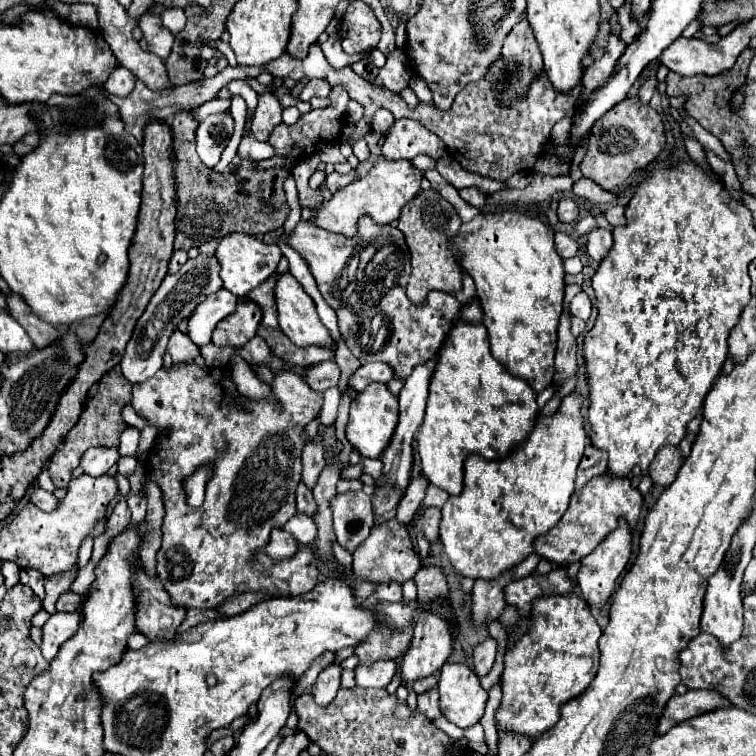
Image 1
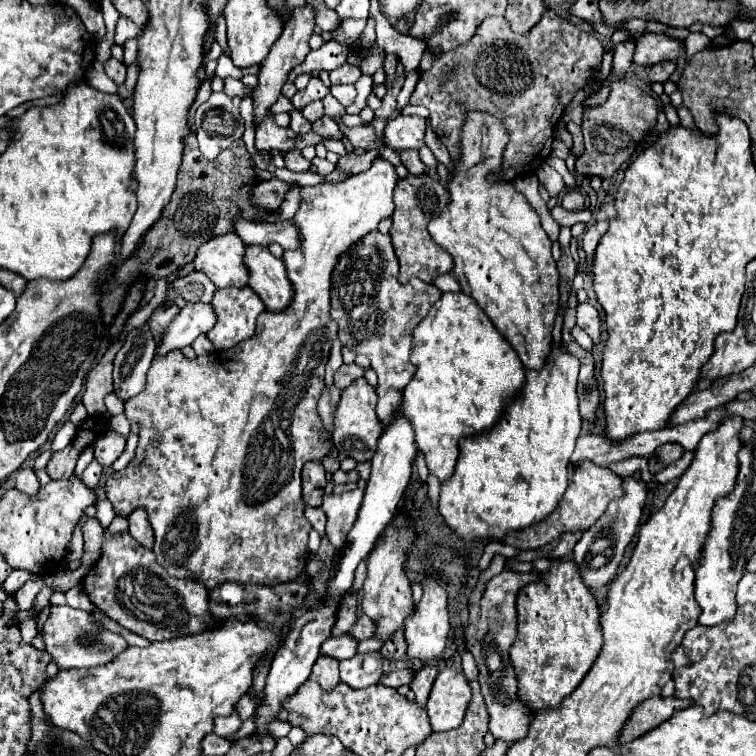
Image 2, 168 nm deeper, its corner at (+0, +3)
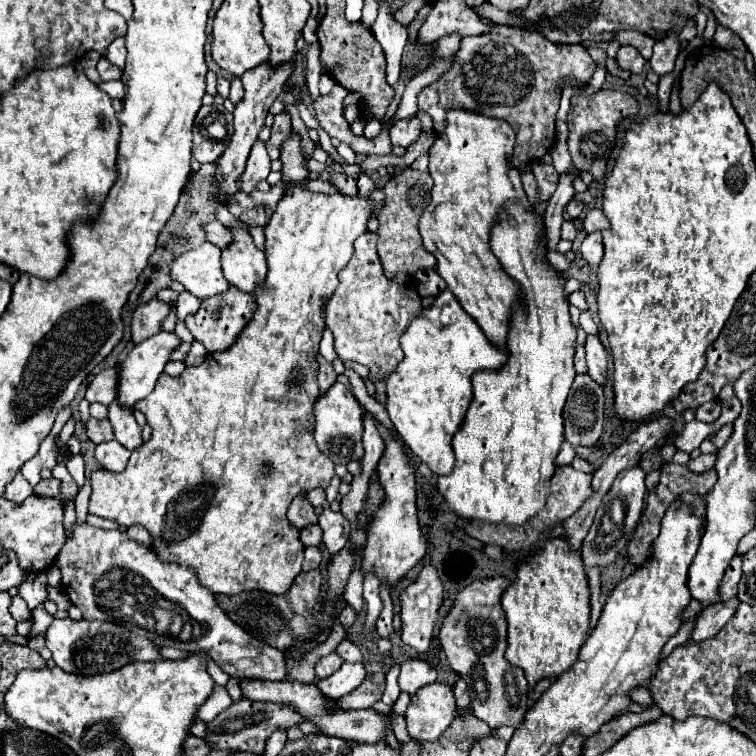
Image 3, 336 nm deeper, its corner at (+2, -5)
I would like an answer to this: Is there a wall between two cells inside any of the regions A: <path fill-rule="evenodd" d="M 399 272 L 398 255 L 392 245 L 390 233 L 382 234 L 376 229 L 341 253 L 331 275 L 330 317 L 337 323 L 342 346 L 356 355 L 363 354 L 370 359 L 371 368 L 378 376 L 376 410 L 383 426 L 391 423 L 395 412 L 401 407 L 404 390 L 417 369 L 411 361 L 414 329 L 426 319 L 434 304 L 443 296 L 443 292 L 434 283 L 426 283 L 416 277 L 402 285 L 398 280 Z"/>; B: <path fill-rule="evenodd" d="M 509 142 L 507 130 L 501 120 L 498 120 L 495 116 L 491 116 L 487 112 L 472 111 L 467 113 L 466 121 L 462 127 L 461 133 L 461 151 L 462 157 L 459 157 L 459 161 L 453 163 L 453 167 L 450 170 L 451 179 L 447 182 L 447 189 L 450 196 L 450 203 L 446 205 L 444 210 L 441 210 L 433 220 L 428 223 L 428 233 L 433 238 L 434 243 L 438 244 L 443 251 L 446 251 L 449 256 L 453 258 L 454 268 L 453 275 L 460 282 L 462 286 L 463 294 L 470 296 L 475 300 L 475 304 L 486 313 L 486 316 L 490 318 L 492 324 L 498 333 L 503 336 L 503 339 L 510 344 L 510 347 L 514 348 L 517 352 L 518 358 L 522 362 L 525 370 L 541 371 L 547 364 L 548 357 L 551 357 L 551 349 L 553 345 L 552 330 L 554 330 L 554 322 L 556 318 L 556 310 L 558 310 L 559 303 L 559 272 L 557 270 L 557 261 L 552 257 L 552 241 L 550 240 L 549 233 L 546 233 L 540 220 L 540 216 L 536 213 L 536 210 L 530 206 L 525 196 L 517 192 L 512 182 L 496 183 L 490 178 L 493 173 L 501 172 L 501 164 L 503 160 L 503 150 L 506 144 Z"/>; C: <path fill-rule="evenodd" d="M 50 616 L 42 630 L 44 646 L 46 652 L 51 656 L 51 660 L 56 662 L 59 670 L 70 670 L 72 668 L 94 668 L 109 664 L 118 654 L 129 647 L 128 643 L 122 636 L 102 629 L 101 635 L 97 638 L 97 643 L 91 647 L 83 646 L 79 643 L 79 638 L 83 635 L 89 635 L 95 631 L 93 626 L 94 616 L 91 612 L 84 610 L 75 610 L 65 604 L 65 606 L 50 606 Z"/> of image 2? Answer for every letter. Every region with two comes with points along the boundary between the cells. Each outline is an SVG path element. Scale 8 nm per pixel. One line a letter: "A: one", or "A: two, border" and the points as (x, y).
A: one
B: one
C: one

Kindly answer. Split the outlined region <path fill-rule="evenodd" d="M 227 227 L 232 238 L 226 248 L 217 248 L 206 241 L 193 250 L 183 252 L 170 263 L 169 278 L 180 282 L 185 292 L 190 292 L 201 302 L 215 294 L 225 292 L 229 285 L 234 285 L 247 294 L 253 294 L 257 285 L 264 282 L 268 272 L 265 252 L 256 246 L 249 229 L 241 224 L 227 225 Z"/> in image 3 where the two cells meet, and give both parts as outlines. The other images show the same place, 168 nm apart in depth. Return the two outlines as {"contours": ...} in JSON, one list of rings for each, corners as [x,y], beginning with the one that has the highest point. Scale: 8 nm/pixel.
{"contours":[[[[241,224],[227,227],[232,238],[221,252],[225,280],[242,292],[253,294],[268,272],[265,252],[256,246],[247,227]]],[[[204,244],[188,250],[170,263],[169,278],[180,282],[185,292],[190,292],[201,302],[229,288],[221,267],[222,249],[214,244]]]]}

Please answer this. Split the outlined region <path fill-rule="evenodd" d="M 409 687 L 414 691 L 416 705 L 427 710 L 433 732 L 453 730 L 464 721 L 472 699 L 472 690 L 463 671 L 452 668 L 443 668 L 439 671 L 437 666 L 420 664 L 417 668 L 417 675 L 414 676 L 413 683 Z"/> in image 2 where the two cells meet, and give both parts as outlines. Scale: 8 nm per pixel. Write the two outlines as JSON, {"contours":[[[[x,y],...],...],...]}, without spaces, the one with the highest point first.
{"contours":[[[[420,664],[417,668],[417,675],[414,676],[410,688],[414,691],[417,706],[426,709],[426,704],[430,697],[430,692],[439,674],[439,668],[431,664]]],[[[443,668],[436,675],[426,710],[433,732],[446,732],[458,728],[472,699],[469,680],[463,671]]]]}

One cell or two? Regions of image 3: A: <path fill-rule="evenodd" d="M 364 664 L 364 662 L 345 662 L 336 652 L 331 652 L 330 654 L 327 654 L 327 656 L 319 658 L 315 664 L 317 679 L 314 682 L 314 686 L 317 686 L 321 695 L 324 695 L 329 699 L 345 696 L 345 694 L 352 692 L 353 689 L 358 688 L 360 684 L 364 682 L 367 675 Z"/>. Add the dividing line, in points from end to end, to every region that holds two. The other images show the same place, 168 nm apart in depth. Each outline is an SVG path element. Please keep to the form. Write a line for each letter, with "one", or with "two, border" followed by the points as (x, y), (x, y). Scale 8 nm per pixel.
A: two, border (345, 663), (330, 675), (317, 679)

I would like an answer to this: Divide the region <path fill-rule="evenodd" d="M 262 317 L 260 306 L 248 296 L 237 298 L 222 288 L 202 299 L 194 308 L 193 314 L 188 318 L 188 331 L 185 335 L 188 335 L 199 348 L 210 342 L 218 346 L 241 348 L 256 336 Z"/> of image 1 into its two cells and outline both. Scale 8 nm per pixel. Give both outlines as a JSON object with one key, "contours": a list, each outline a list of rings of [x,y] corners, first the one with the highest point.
{"contours":[[[[224,288],[208,295],[198,303],[188,318],[188,331],[185,335],[188,335],[197,347],[206,346],[211,342],[216,325],[234,312],[236,306],[236,295]]],[[[248,296],[237,298],[234,312],[214,328],[211,343],[218,346],[241,348],[256,336],[263,317],[260,306]]]]}

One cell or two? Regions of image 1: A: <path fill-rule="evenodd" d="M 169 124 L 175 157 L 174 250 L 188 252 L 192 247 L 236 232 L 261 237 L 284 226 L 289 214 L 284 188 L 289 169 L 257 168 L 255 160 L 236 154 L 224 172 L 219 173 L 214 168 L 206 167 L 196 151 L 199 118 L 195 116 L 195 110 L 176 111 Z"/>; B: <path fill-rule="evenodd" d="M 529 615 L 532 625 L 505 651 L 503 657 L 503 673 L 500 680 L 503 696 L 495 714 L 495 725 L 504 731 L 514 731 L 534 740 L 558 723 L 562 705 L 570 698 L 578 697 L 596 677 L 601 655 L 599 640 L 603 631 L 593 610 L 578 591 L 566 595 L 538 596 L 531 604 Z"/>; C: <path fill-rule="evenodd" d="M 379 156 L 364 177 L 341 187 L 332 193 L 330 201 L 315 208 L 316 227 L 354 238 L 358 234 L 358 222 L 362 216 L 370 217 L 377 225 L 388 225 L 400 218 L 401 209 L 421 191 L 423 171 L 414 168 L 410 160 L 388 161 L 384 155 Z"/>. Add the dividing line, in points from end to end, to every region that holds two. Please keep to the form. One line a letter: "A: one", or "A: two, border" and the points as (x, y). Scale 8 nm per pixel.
A: one
B: one
C: one

